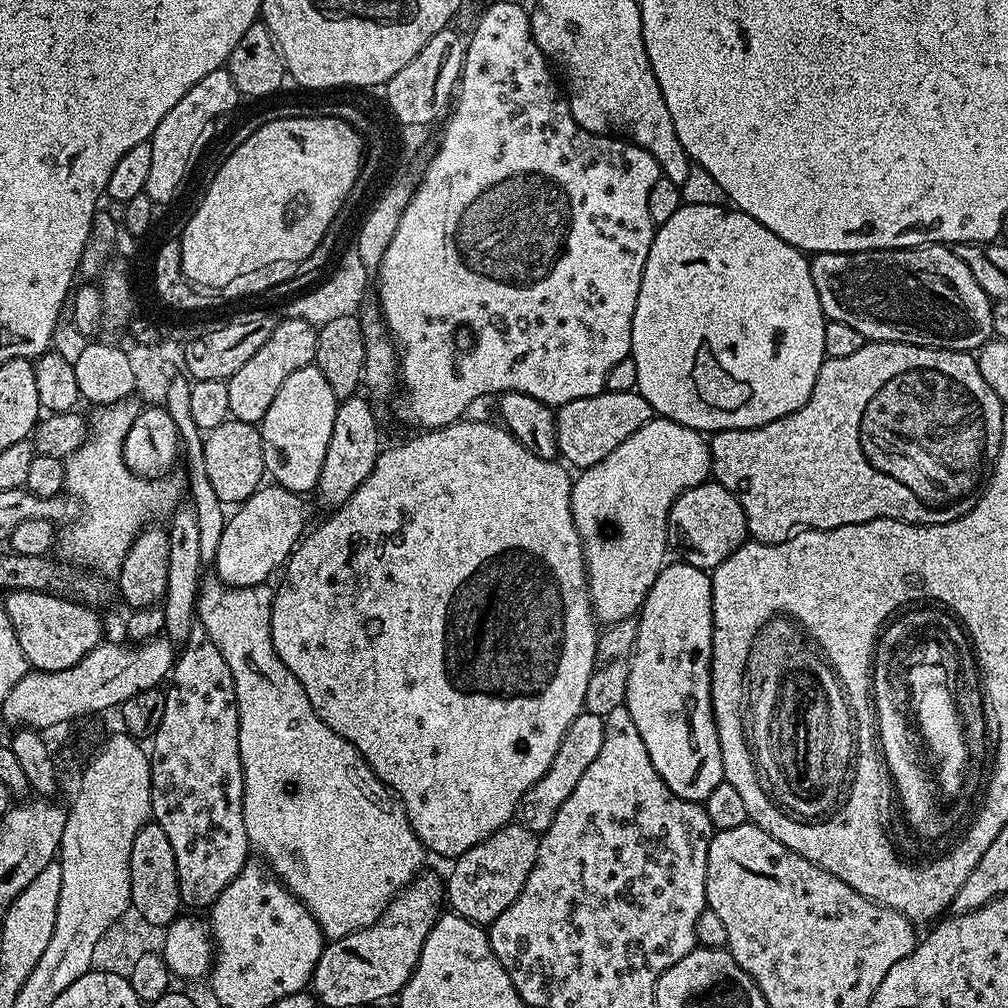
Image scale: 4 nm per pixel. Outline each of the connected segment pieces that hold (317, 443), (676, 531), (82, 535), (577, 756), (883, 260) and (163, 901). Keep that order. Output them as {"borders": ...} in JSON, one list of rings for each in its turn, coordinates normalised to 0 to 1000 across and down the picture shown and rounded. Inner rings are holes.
{"borders":[[[[313,363],[292,367],[280,387],[272,391],[268,407],[264,407],[256,424],[262,437],[262,467],[270,472],[277,483],[306,490],[317,479],[319,458],[327,442],[327,431],[331,427],[331,411],[335,398],[327,379]]],[[[709,478],[682,484],[663,511],[666,535],[675,543],[678,559],[699,565],[711,563],[743,535],[742,515],[728,490]]],[[[128,395],[119,397],[115,401],[104,401],[94,406],[92,413],[89,413],[89,424],[87,435],[77,442],[63,456],[65,466],[65,478],[63,488],[77,501],[77,507],[73,515],[66,521],[67,524],[62,528],[62,544],[68,552],[68,557],[76,556],[84,560],[84,564],[98,569],[100,572],[114,572],[118,568],[121,558],[129,546],[129,542],[139,531],[144,522],[152,518],[159,518],[159,515],[170,513],[171,509],[180,500],[181,493],[185,488],[185,480],[182,475],[174,470],[163,470],[156,475],[143,475],[136,472],[127,464],[122,454],[122,440],[126,433],[126,427],[133,422],[133,417],[140,408],[140,402],[134,401],[134,396]]],[[[581,705],[575,706],[573,712],[569,712],[565,724],[562,724],[562,728],[554,740],[554,748],[550,748],[550,754],[546,756],[542,768],[538,768],[538,772],[534,772],[534,776],[530,776],[530,780],[526,780],[526,784],[522,784],[522,788],[518,788],[512,801],[511,816],[517,817],[519,821],[527,825],[540,826],[546,819],[546,815],[550,815],[550,808],[554,808],[558,796],[562,796],[562,792],[565,792],[569,780],[573,780],[577,768],[581,768],[585,756],[589,756],[589,752],[593,752],[593,744],[597,744],[598,731],[599,711]]],[[[914,242],[912,246],[872,246],[862,250],[811,250],[804,258],[804,276],[808,276],[808,288],[812,288],[812,300],[815,300],[815,308],[821,317],[835,319],[851,327],[861,339],[876,339],[878,341],[906,341],[916,345],[938,345],[947,349],[967,350],[975,341],[985,336],[984,304],[985,299],[970,284],[966,272],[962,272],[962,264],[950,256],[950,252],[938,242]]],[[[148,815],[137,823],[133,831],[133,839],[129,839],[129,891],[130,900],[135,901],[152,920],[164,922],[176,909],[180,908],[179,884],[177,883],[177,859],[173,855],[173,842],[169,840],[169,831],[165,831],[165,823],[154,815]]]]}

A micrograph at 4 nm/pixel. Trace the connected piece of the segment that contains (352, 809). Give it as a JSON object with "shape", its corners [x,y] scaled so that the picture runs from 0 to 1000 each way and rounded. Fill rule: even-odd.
{"shape":[[[213,573],[207,575],[207,579],[202,577],[197,580],[196,617],[202,622],[204,629],[208,629],[212,641],[220,645],[220,653],[224,653],[224,661],[228,661],[228,669],[232,673],[234,699],[236,700],[236,740],[242,769],[242,814],[247,838],[253,844],[255,841],[259,845],[257,848],[278,870],[278,874],[310,904],[322,930],[326,934],[337,933],[343,927],[351,927],[375,915],[375,911],[381,906],[383,899],[387,899],[391,890],[404,877],[408,877],[414,869],[418,868],[420,861],[417,860],[421,857],[421,849],[423,850],[421,836],[411,827],[401,799],[393,793],[389,783],[383,781],[373,771],[371,764],[367,764],[367,760],[357,751],[352,740],[343,736],[335,728],[331,728],[331,724],[327,724],[327,720],[323,720],[323,716],[319,716],[319,712],[312,708],[312,700],[308,700],[308,692],[304,692],[304,685],[300,685],[300,677],[296,677],[296,673],[292,673],[292,669],[284,665],[280,653],[276,653],[270,640],[270,626],[268,625],[271,584],[265,578],[243,583],[230,583],[227,579],[220,579]]]}

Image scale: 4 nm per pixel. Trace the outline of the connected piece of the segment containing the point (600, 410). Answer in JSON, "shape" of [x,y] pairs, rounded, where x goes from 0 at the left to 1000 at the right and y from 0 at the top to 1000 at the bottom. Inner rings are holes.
{"shape":[[[600,387],[585,395],[573,395],[569,399],[555,402],[551,406],[551,410],[552,447],[557,453],[561,452],[559,455],[568,465],[571,463],[571,466],[589,462],[589,458],[597,458],[597,454],[601,454],[601,450],[605,450],[605,446],[609,446],[609,442],[617,442],[617,438],[621,438],[621,435],[625,435],[625,431],[629,431],[629,427],[637,427],[637,423],[641,423],[641,419],[649,416],[645,399],[641,399],[641,395],[637,395],[635,390],[630,387],[624,387],[624,389]]]}

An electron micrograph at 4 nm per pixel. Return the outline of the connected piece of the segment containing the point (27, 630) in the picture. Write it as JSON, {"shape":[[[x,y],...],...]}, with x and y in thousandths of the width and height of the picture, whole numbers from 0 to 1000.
{"shape":[[[30,584],[9,586],[3,592],[18,641],[22,641],[22,649],[35,666],[64,667],[69,661],[81,657],[81,653],[104,634],[103,623],[86,598],[63,593],[63,590],[51,586],[34,587]]]}

